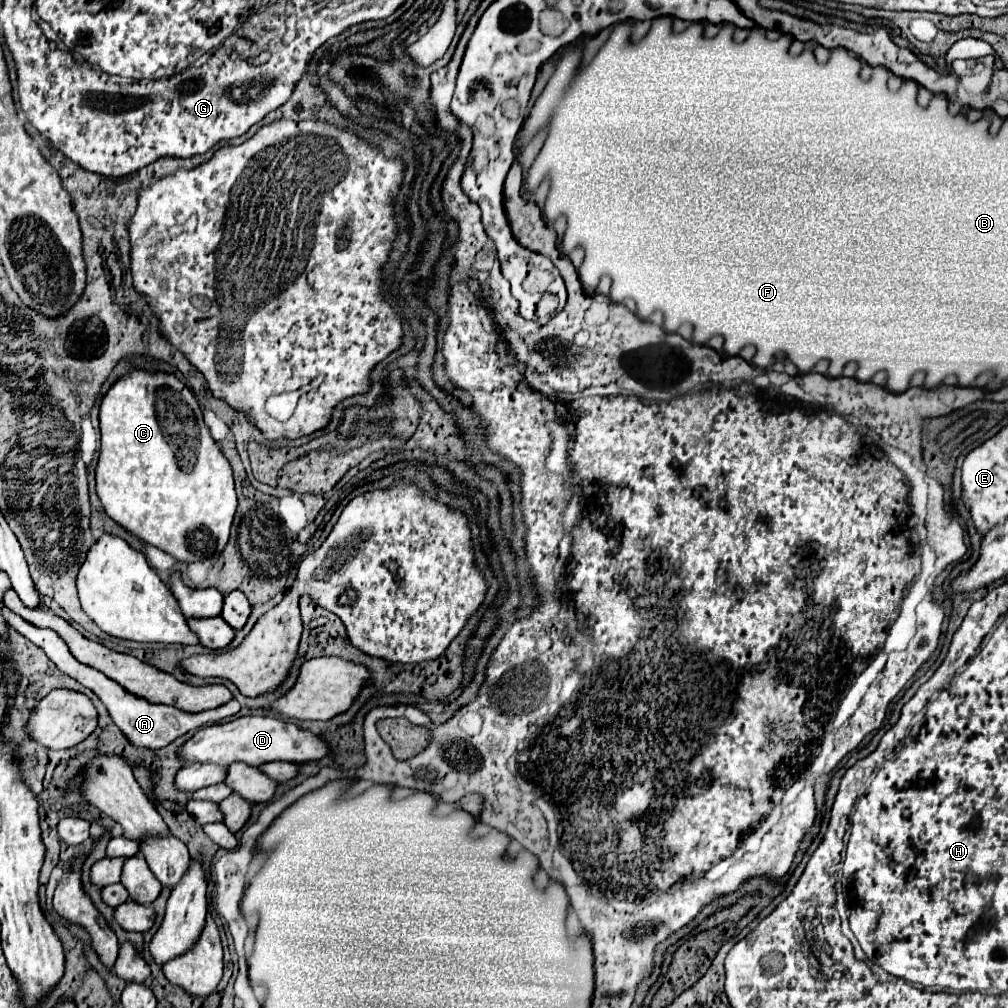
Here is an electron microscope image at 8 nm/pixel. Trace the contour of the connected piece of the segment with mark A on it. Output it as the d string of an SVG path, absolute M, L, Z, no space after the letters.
M2 606L4 610L4 618L6 622L16 630L20 632L22 636L26 636L32 644L36 644L38 648L42 648L46 652L46 656L68 676L72 676L74 680L78 680L82 686L90 688L102 702L104 706L108 708L114 724L122 730L122 734L126 736L126 740L134 746L142 746L142 748L150 748L150 750L158 750L158 748L164 748L168 744L172 744L178 736L182 734L188 734L190 730L198 730L198 728L204 728L208 724L216 724L228 716L234 716L240 712L240 704L236 700L220 706L220 708L214 708L214 710L206 710L206 712L198 712L198 714L186 714L182 710L176 710L174 706L166 706L166 704L150 704L126 690L122 690L114 680L106 678L104 674L100 674L98 670L90 668L90 666L84 666L80 662L76 662L76 658L68 652L68 646L64 644L64 640L52 632L52 630L42 630L42 628L36 628L36 626L30 626L28 622L24 622L22 618L18 618L16 614L12 614L6 606Z

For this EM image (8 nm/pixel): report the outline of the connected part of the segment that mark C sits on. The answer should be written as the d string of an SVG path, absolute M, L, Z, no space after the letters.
M134 370L118 380L100 406L102 448L96 468L96 492L106 514L142 542L156 546L180 562L200 562L216 558L230 536L236 492L232 468L218 444L212 440L196 396L174 374Z

